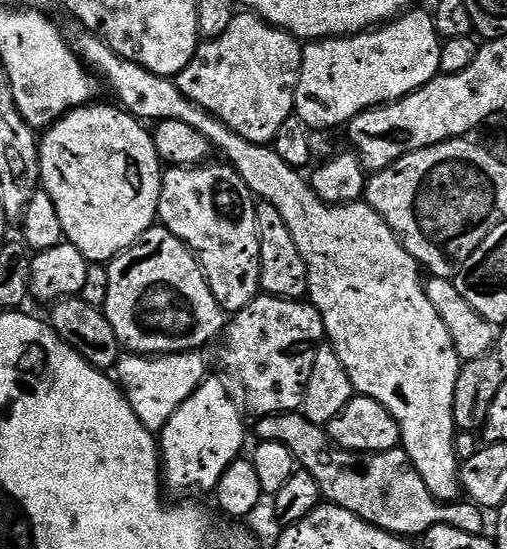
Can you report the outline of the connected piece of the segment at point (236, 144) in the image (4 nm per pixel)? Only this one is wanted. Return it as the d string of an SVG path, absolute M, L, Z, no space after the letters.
M83 35L79 45L77 44L77 52L100 78L103 76L107 80L108 87L115 92L114 100L131 116L138 117L144 123L158 123L169 119L181 119L181 123L189 123L189 127L201 131L201 135L205 135L205 139L209 139L218 152L220 149L227 156L224 157L226 164L232 165L237 175L245 179L249 191L262 204L277 207L281 219L285 219L285 227L289 227L289 232L293 235L293 243L297 243L297 251L301 251L301 259L305 259L305 267L309 271L309 300L323 316L326 340L337 351L337 359L341 359L345 371L349 371L349 379L356 394L377 399L377 403L381 403L385 411L389 411L389 415L397 419L401 448L409 455L413 467L417 467L421 479L425 479L425 487L429 487L431 494L444 503L458 502L461 497L461 462L455 456L457 430L453 419L453 391L457 387L461 362L453 347L449 327L445 327L445 319L441 319L441 315L437 315L433 308L433 303L429 303L425 277L419 262L413 259L413 255L409 255L409 251L405 251L403 242L387 226L385 219L381 219L381 215L377 215L373 207L366 203L331 205L328 201L322 201L311 190L310 180L300 170L285 163L285 159L277 155L274 147L249 143L249 139L237 135L237 131L221 123L221 119L181 95L172 78L158 77L145 71L145 67L118 57L101 38Z

